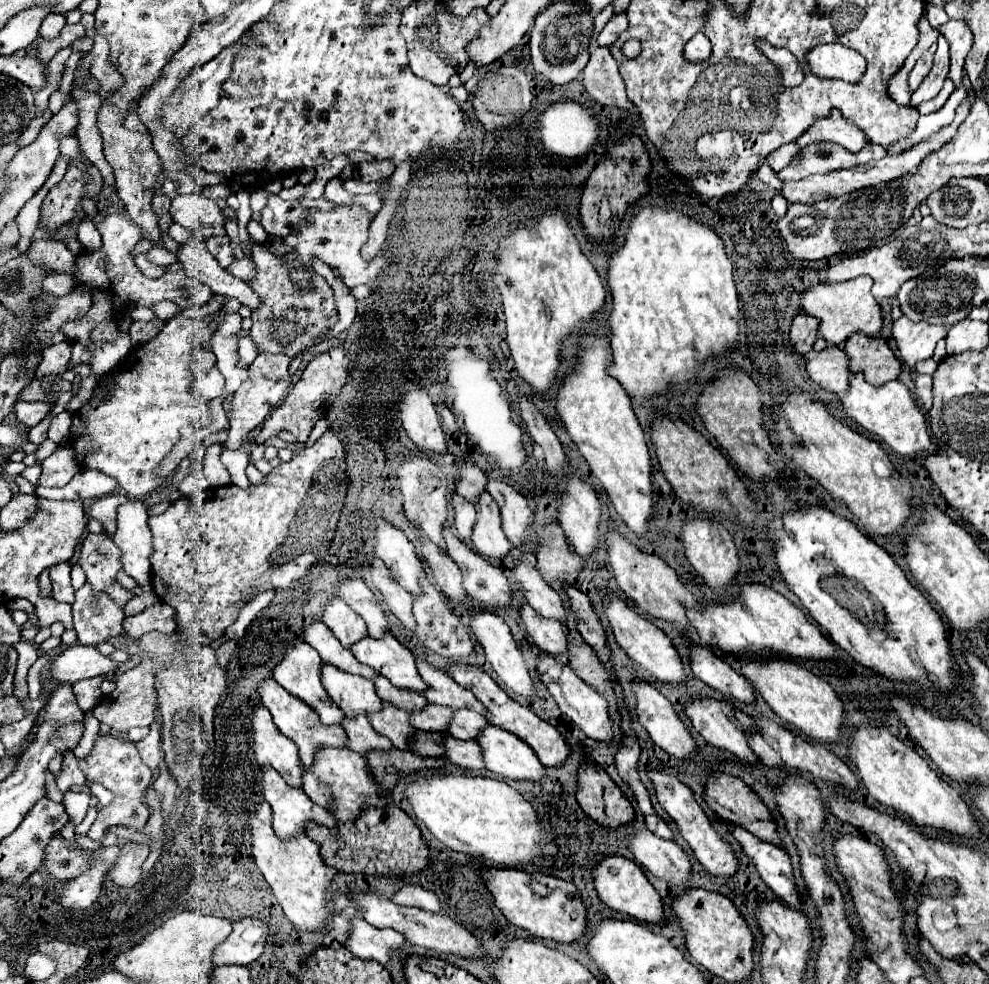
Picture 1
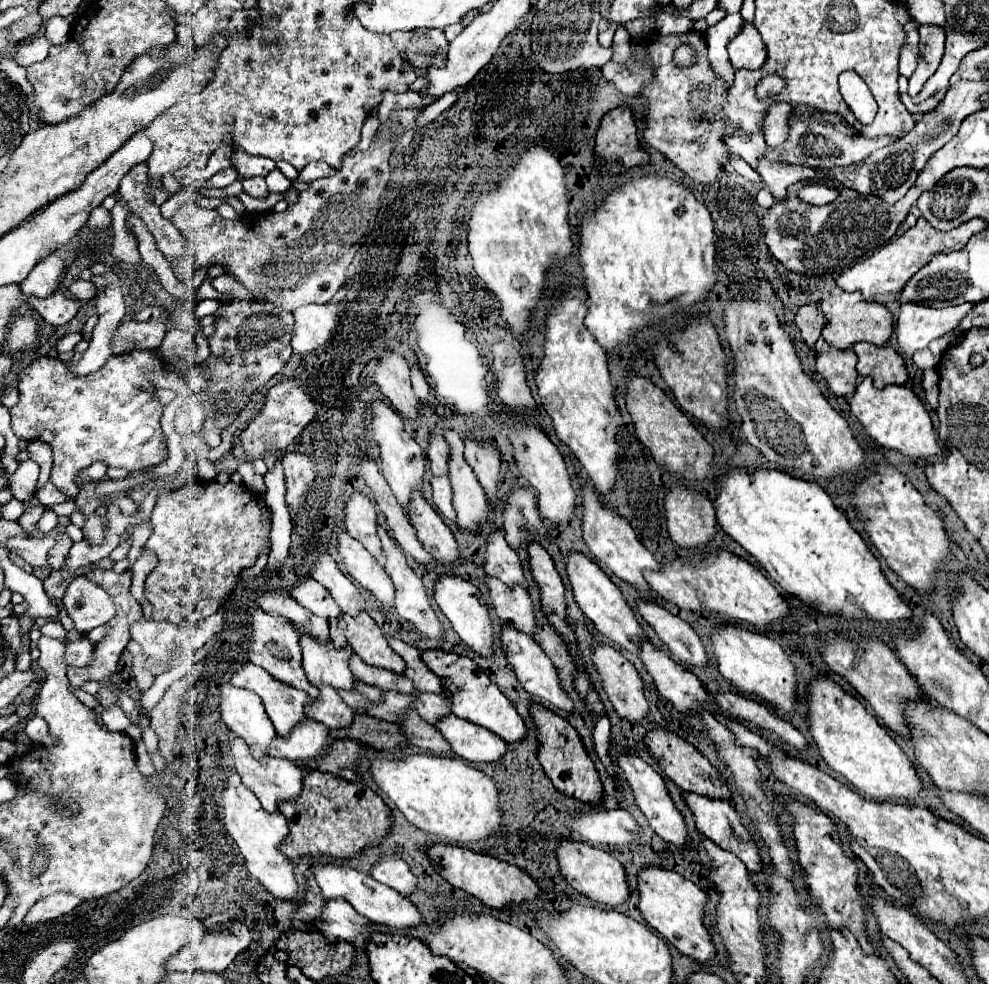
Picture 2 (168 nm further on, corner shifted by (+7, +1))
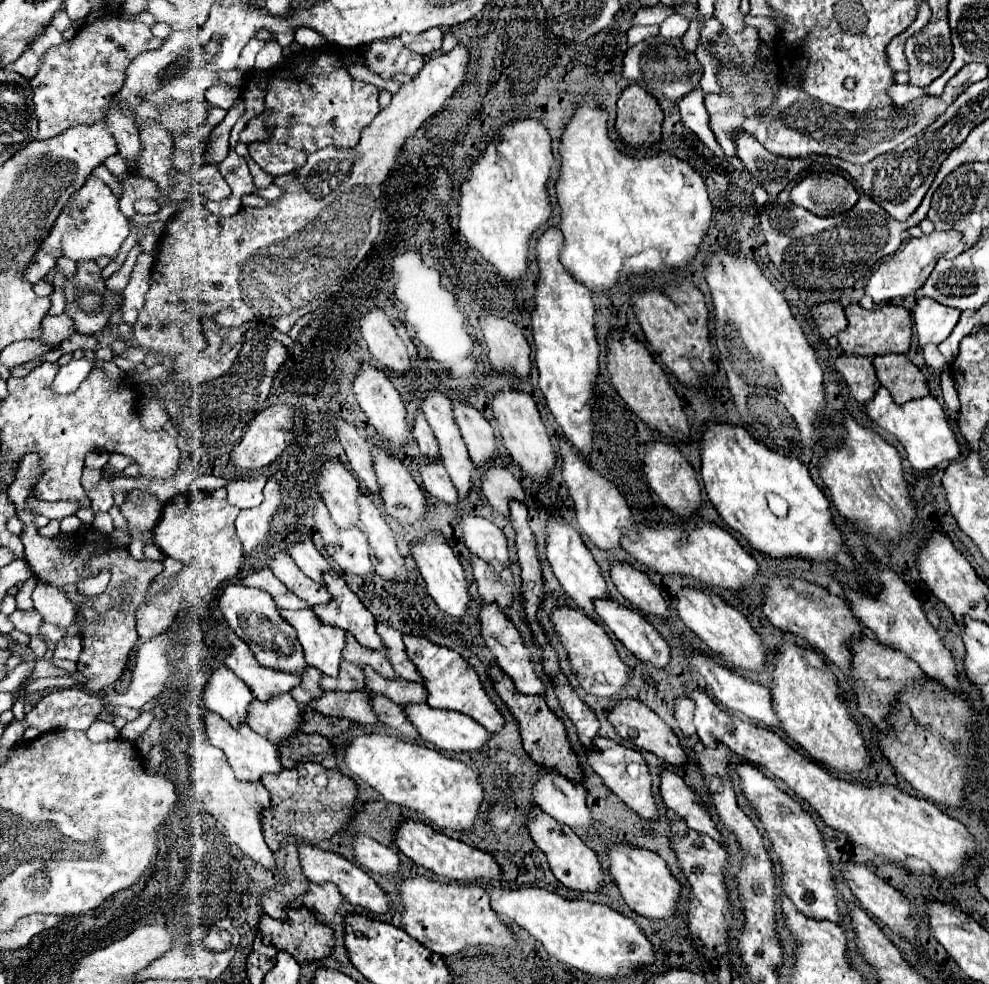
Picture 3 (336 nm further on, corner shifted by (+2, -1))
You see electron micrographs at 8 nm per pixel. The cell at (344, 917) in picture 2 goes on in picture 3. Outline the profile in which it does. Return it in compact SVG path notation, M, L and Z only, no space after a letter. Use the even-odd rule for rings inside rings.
M309 882L309 888L305 894L301 894L299 898L295 898L291 904L293 906L301 906L305 904L309 910L313 910L317 916L317 920L321 920L323 924L331 924L333 914L337 912L337 906L343 902L345 898L337 892L337 888L333 888L333 884L323 882L323 884L313 884Z

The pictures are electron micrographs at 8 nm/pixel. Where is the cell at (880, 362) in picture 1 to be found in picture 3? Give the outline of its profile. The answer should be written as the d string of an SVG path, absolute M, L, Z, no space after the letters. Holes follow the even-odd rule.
M887 354L873 358L879 384L885 386L897 404L917 400L929 394L927 378L907 360L905 354Z

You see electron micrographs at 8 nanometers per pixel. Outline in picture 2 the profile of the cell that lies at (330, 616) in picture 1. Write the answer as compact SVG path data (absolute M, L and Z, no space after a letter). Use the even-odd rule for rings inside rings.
M306 578L302 580L294 590L292 590L292 598L296 602L300 602L300 606L308 608L312 614L322 616L322 618L338 618L342 616L340 606L336 606L334 598L324 590L324 586L320 586L316 580Z

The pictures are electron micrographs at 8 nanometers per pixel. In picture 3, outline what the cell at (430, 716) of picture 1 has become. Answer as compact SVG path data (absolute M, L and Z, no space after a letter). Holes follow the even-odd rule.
M323 692L319 698L311 700L309 706L325 716L347 718L357 724L379 722L373 710L369 710L369 696L363 692Z

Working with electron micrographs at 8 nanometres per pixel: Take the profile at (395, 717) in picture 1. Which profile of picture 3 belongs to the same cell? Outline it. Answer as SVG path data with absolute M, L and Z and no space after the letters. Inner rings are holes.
M343 660L339 666L339 676L331 678L331 676L321 676L321 688L323 690L343 690L343 692L351 692L351 690L361 690L365 688L363 684L363 676L361 676L361 668L353 662Z

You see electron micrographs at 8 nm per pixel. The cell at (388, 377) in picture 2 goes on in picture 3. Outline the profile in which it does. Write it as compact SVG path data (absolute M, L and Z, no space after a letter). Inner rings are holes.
M381 308L367 310L359 318L361 334L379 366L391 368L395 374L409 370L409 356L405 342L395 334L393 324Z

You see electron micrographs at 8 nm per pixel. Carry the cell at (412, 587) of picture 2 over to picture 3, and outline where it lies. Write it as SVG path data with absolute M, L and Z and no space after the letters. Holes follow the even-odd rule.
M361 492L357 498L359 509L359 527L367 534L371 564L377 574L387 580L405 580L405 564L397 552L397 544L391 528L381 516L379 506L367 492Z

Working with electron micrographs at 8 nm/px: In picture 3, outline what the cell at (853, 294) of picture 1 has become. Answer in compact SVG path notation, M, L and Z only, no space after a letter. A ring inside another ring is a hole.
M849 304L845 308L849 326L845 332L839 332L839 344L847 354L859 354L859 356L885 356L885 354L905 354L911 346L911 314L903 306L885 304L875 310L865 310L859 304Z

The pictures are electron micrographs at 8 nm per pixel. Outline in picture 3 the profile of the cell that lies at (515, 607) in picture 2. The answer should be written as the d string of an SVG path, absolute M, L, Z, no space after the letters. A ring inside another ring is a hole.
M471 554L471 572L473 580L477 582L477 590L485 602L497 604L501 610L507 610L507 606L513 600L513 576L509 570L495 572L491 564Z

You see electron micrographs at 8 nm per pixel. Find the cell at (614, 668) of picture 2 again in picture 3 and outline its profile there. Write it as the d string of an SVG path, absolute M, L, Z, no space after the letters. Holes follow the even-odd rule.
M569 606L553 608L549 618L553 622L553 628L561 646L567 650L567 658L571 662L573 672L581 680L581 688L587 694L595 694L603 698L619 696L619 692L625 688L629 680L629 668L621 662L605 628L599 626L595 620L591 620L583 610L573 610Z

